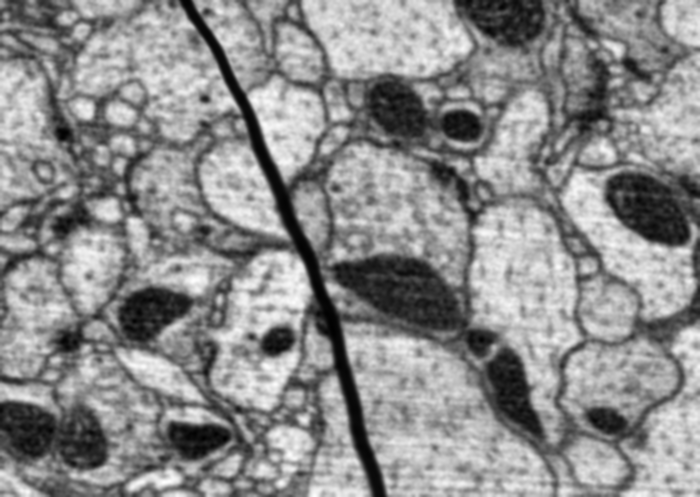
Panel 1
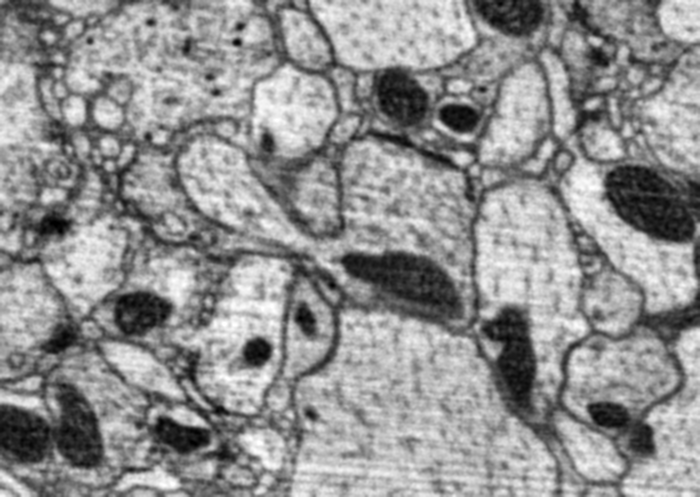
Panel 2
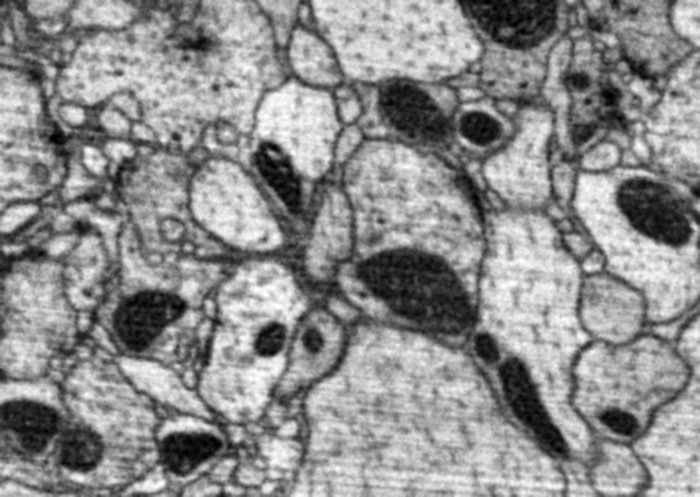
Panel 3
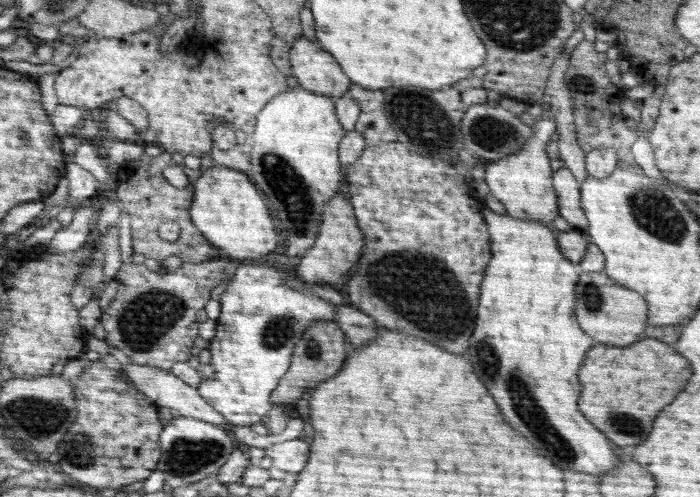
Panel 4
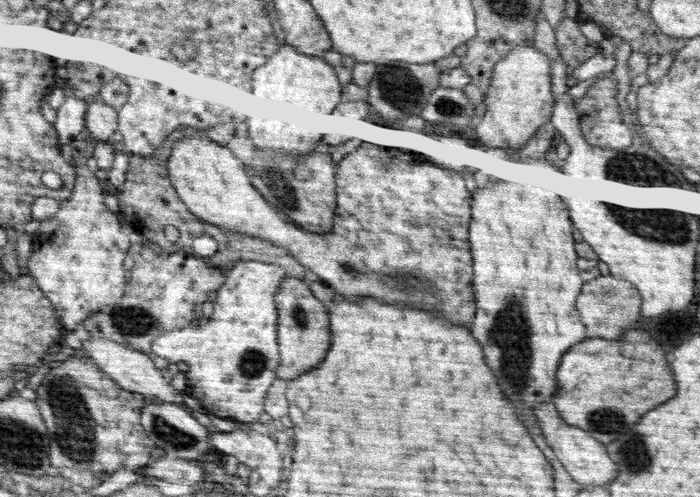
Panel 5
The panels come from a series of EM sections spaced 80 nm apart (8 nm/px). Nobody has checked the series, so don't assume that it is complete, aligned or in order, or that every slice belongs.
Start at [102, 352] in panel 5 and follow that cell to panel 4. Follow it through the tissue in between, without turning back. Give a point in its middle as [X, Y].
[169, 390]

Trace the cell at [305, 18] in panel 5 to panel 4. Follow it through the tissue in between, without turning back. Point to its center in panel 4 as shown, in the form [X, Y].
[318, 70]

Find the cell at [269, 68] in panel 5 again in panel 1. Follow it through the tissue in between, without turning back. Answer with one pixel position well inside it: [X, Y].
[280, 125]

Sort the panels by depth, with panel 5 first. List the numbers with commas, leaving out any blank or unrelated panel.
5, 2, 1, 3, 4

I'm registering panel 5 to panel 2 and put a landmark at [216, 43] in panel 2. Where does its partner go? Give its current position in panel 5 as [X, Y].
[218, 34]

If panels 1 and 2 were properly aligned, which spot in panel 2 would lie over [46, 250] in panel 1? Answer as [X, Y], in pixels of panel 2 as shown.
[41, 252]

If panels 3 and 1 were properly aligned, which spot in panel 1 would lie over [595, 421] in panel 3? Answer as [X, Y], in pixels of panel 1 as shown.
[588, 424]

